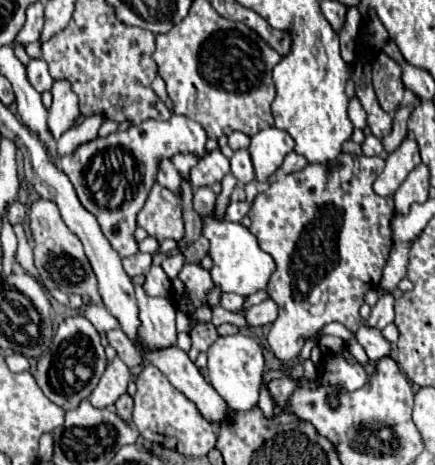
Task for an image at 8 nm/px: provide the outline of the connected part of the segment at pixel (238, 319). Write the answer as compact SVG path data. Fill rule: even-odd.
M217 306L212 309L211 322L216 327L218 327L219 325L223 323L231 323L239 328L249 326L245 317L240 316L233 312L229 312L225 310L224 308L222 308L221 306Z

